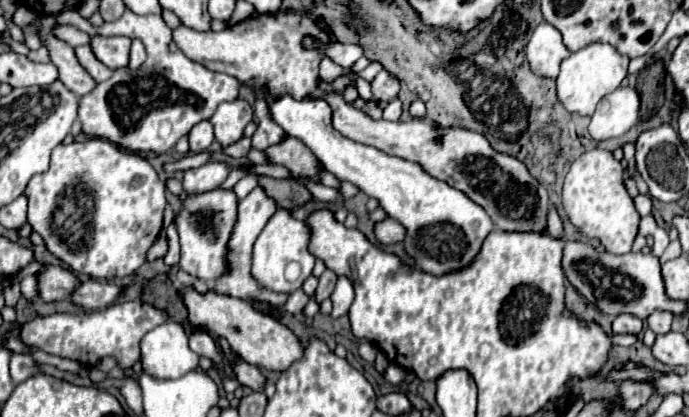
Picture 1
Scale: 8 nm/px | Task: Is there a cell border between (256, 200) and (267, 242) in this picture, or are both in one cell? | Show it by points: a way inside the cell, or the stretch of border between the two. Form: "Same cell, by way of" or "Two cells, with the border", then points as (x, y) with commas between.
Two cells, with the border (265, 289), (252, 276), (252, 252), (260, 232), (262, 232), (268, 220), (270, 220), (279, 207)

